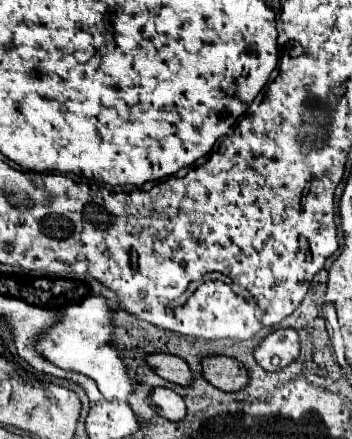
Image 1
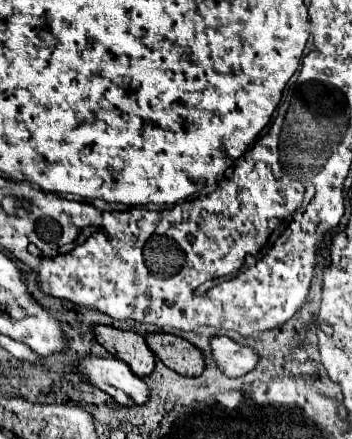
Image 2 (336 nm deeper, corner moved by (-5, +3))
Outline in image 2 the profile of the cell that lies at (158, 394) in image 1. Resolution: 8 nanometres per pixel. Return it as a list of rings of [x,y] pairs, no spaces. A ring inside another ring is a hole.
[[[83,358],[77,366],[77,374],[89,384],[107,392],[121,406],[143,404],[149,398],[147,384],[131,372],[131,368],[117,358]]]

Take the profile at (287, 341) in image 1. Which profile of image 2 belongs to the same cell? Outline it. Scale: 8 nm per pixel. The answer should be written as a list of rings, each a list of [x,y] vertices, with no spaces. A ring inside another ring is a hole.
[[[215,336],[211,340],[211,352],[217,368],[229,378],[245,376],[257,366],[259,360],[259,356],[249,346],[237,344],[227,336]]]

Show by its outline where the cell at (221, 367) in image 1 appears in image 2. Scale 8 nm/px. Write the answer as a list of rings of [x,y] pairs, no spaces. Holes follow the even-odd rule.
[[[163,332],[147,334],[145,340],[147,340],[147,346],[153,350],[153,354],[167,368],[183,376],[199,376],[203,372],[203,356],[187,340],[173,334],[163,334]]]

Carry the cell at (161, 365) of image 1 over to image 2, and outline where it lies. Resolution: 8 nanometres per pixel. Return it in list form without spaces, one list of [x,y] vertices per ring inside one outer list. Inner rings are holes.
[[[97,324],[93,326],[93,334],[101,346],[107,348],[109,354],[123,360],[133,374],[147,376],[155,368],[155,356],[145,344],[145,338],[137,332],[125,332],[111,326]]]

